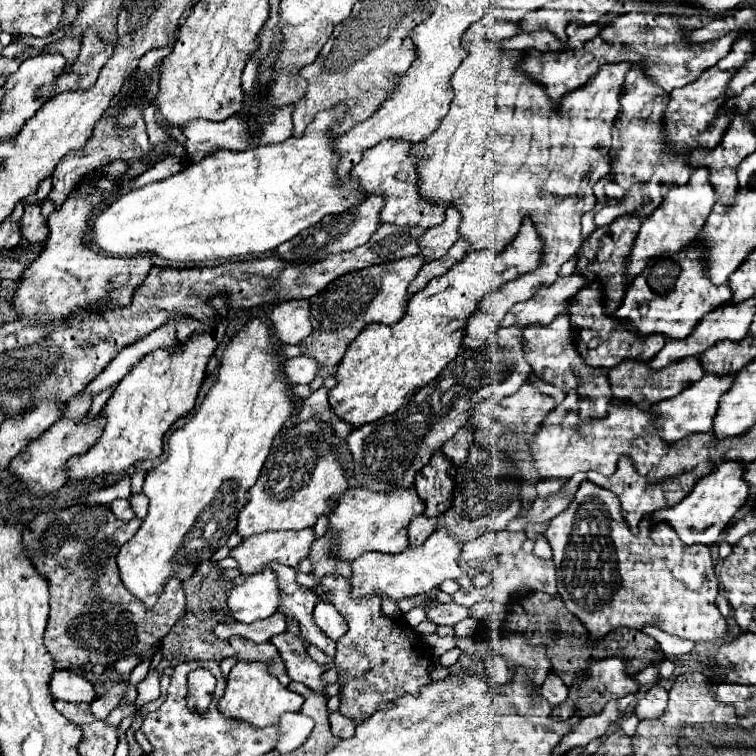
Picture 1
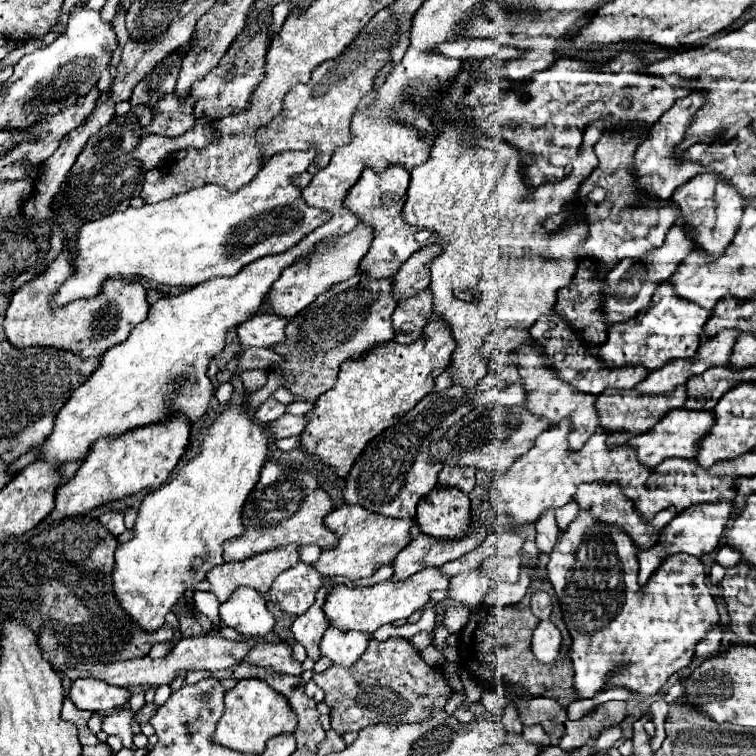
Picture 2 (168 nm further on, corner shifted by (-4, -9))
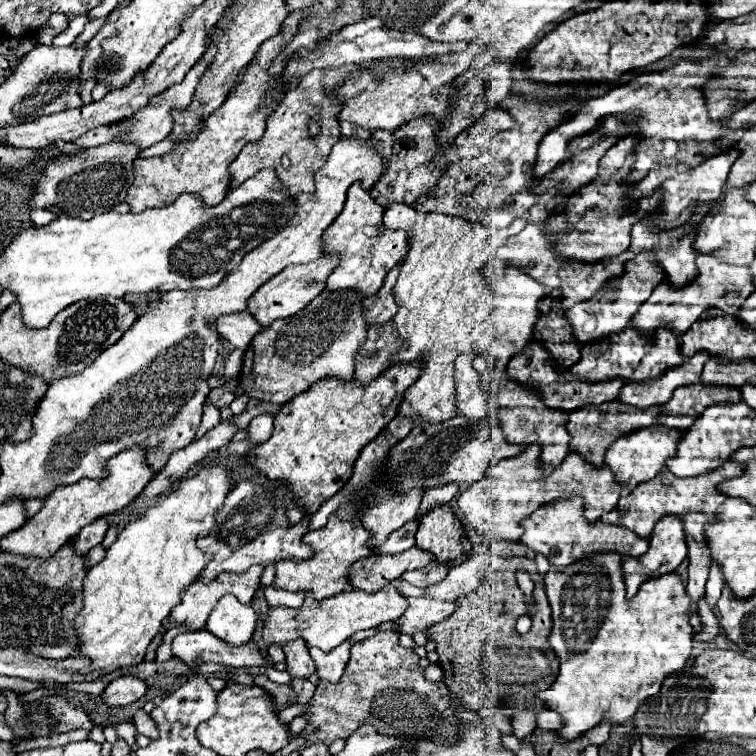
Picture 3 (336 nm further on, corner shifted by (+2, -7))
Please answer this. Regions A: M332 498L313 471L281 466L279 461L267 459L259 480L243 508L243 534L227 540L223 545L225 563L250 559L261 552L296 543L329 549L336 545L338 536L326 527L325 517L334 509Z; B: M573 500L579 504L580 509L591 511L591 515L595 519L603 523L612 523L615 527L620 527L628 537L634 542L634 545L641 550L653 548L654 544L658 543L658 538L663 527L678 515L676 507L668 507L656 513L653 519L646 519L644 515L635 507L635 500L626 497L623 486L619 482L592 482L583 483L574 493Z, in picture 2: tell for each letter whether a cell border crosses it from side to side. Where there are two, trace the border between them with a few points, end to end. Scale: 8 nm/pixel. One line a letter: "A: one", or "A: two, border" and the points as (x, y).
A: one
B: one

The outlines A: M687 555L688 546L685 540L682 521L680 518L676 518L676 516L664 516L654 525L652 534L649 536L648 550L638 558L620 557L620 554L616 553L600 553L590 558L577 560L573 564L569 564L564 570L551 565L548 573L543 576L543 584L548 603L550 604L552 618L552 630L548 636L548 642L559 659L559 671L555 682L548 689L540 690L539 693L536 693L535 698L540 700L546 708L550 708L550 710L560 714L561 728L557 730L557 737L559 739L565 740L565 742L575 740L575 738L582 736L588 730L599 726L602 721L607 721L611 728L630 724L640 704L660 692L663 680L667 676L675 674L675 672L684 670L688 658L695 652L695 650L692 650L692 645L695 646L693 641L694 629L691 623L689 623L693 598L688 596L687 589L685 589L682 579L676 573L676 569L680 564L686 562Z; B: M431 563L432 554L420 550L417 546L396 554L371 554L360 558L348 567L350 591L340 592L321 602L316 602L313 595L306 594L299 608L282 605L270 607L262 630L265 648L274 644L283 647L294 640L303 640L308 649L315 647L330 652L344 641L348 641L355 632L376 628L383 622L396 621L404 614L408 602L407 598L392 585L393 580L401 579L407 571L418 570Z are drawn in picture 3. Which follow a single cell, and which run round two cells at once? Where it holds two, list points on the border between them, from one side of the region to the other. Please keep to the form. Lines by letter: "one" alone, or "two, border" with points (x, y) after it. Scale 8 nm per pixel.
A: two, border (621, 557), (620, 567), (627, 597), (632, 597), (648, 578), (671, 571), (675, 572)
B: two, border (391, 583), (373, 592), (351, 589)

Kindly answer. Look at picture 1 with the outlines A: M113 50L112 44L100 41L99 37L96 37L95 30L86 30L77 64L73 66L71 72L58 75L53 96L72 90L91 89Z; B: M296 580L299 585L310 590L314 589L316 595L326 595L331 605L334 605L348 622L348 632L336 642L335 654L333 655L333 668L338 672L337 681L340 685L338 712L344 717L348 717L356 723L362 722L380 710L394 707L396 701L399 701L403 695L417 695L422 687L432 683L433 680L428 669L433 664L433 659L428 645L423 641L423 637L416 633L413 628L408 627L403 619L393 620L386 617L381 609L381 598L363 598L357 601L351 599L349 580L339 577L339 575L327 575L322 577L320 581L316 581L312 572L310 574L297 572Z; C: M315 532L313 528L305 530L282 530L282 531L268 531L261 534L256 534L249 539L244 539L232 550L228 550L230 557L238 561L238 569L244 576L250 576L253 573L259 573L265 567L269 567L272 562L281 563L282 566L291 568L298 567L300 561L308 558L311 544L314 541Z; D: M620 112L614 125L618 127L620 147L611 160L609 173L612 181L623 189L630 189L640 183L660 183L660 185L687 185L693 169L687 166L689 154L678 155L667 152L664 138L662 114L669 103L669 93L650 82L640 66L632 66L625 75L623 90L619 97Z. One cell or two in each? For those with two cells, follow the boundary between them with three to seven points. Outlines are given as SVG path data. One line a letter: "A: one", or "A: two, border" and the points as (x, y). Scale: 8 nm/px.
A: one
B: one
C: one
D: one

